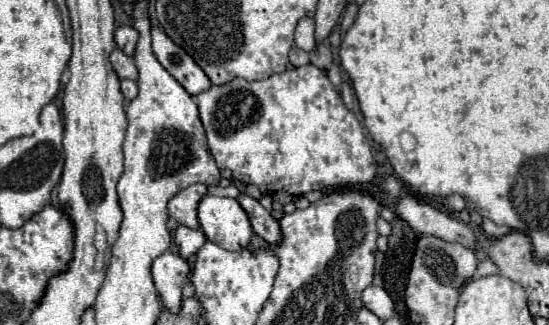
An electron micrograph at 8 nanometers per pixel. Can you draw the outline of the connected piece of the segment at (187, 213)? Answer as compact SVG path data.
M203 184L187 186L185 190L181 190L179 194L175 194L169 200L169 204L167 204L169 216L187 228L199 228L197 206L205 194L207 194L207 186L203 186Z

